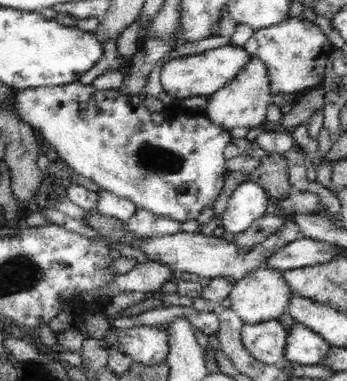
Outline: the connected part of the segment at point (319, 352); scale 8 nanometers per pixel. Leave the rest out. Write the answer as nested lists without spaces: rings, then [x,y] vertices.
[[[294,322],[286,331],[284,358],[300,365],[316,365],[328,355],[331,346],[303,323]]]

